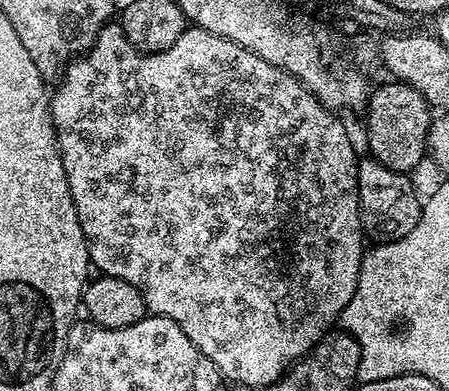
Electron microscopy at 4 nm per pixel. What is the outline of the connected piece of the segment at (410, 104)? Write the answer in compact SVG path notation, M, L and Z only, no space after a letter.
M390 82L380 88L370 89L365 113L367 112L367 148L370 159L381 162L394 172L414 173L414 168L428 155L427 130L433 119L433 109L425 97L417 94L413 86Z

